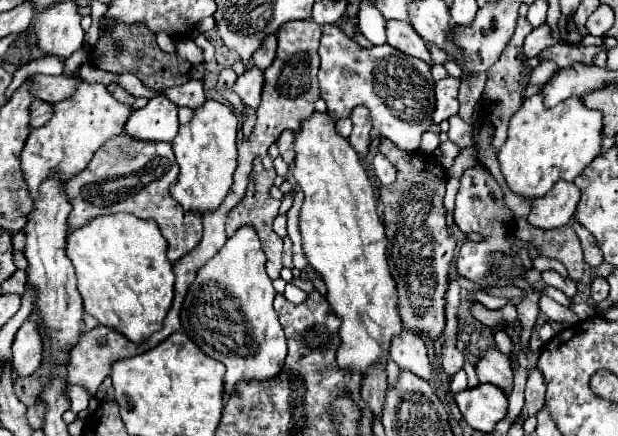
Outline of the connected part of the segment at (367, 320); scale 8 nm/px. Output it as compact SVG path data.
M313 113L311 119L303 121L297 137L295 137L295 167L293 177L297 179L301 191L305 193L305 203L299 213L299 229L303 235L303 251L307 255L309 265L321 275L327 285L327 301L335 315L341 319L339 339L341 345L337 349L337 363L345 371L367 375L369 367L381 359L389 359L389 345L397 333L403 333L401 315L397 307L397 285L393 275L389 273L387 263L387 241L385 227L377 213L377 197L373 185L367 177L365 167L361 165L359 155L353 147L335 131L335 121L327 113Z

